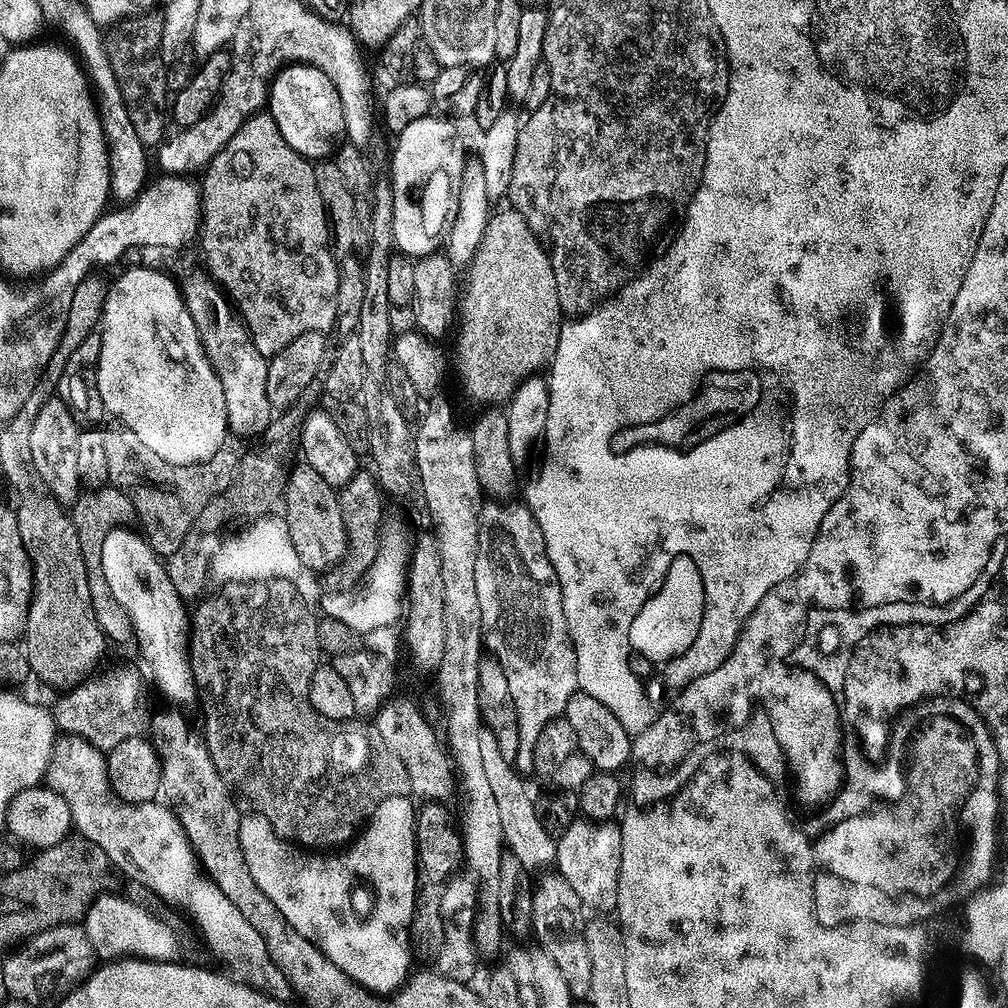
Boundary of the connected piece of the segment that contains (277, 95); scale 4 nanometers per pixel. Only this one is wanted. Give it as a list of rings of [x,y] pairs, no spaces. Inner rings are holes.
[[[290,64],[281,67],[272,77],[268,89],[267,111],[272,113],[282,138],[308,160],[319,162],[337,151],[345,135],[342,98],[334,90],[334,82],[309,64]],[[341,136],[341,137],[340,137]]]

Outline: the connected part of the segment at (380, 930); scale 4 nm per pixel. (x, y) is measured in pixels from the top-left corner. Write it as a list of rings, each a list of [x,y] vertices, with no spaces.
[[[408,796],[383,800],[368,817],[363,831],[335,854],[317,854],[284,840],[272,829],[270,822],[266,822],[266,818],[255,814],[241,815],[238,826],[242,858],[246,858],[250,878],[254,878],[258,890],[262,890],[262,894],[274,902],[284,921],[301,938],[309,940],[333,967],[373,994],[395,993],[407,981],[413,967],[411,964],[414,964],[412,950],[408,947],[408,927],[416,901],[418,808],[410,801]]]

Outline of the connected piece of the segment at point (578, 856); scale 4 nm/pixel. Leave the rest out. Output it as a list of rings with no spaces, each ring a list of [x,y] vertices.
[[[578,818],[565,832],[559,833],[556,840],[555,867],[559,875],[566,878],[570,890],[578,894],[585,909],[597,908],[597,913],[608,914],[615,909],[618,898],[618,874],[620,873],[620,830],[615,823],[600,822],[593,826],[587,819]]]

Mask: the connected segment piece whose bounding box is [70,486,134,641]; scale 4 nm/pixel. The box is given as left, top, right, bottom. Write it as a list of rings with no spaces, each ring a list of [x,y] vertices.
[[[111,486],[84,490],[76,497],[76,501],[70,505],[70,515],[74,530],[78,534],[78,542],[88,575],[88,589],[92,599],[92,609],[96,615],[98,626],[104,631],[105,637],[109,641],[124,640],[127,636],[129,639],[133,635],[132,618],[125,608],[118,606],[116,601],[112,599],[110,590],[106,586],[102,542],[106,538],[106,534],[110,534],[112,528],[127,525],[129,523],[128,519],[130,521],[133,519],[134,513],[130,498],[126,498],[126,494],[122,494],[117,488]]]

